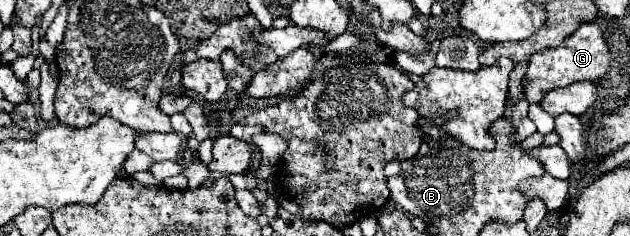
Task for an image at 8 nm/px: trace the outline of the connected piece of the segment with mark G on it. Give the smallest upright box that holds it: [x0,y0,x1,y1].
[525,22,609,104]

